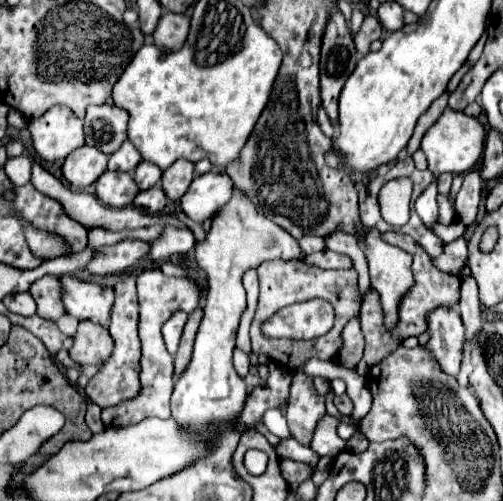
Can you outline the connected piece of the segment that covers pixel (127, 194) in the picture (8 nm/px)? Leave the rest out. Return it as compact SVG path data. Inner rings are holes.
M104 172L96 180L96 196L110 208L126 208L140 190L128 172Z

